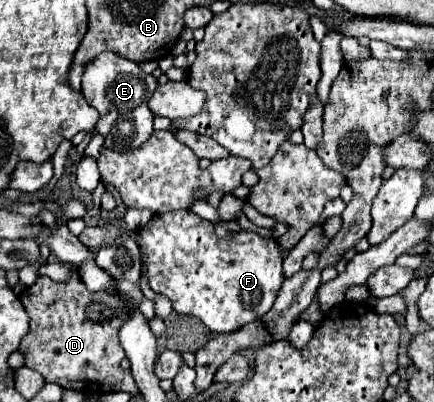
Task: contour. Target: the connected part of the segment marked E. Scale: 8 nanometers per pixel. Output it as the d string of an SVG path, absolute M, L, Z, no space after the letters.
M102 53L86 67L82 75L82 95L100 113L94 131L104 137L106 149L128 153L152 137L154 113L148 109L148 101L154 95L156 85L158 81L144 73L138 63L118 57L116 53Z

